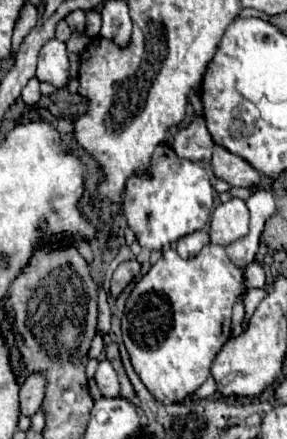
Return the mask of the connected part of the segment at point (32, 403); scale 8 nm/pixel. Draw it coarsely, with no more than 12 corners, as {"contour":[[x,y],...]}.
{"contour":[[40,373],[22,383],[20,413],[32,417],[40,409],[46,379]]}

